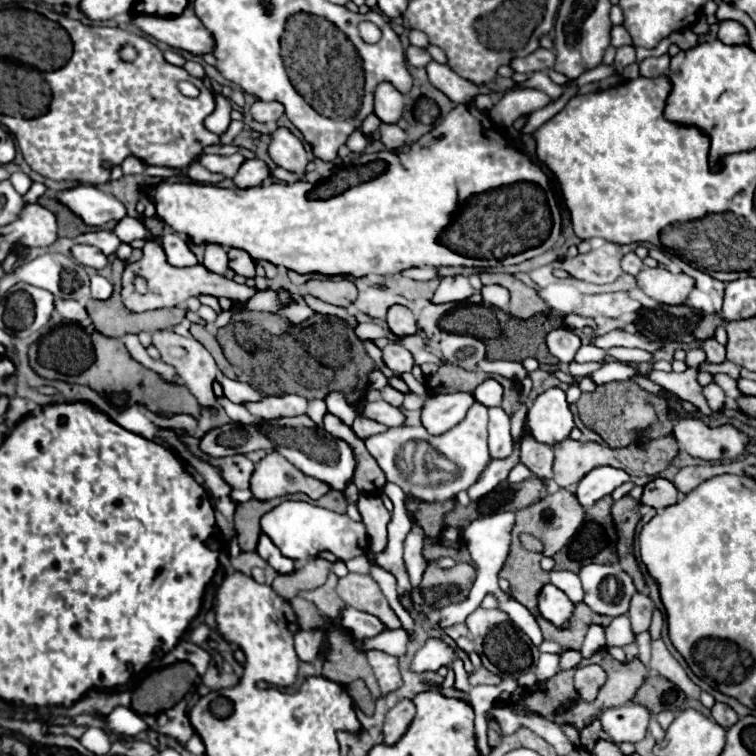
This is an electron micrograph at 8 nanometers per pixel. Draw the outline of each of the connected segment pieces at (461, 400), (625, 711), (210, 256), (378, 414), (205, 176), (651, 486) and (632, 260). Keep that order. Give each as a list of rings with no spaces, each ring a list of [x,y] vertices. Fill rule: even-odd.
[[[467,392],[429,396],[421,410],[421,424],[429,434],[439,436],[457,426],[473,402],[473,396]]]
[[[625,704],[621,708],[609,708],[601,714],[601,726],[615,744],[639,742],[645,738],[649,724],[649,710],[639,704]]]
[[[207,244],[205,248],[205,260],[203,266],[215,274],[225,274],[227,272],[227,250],[219,244]]]
[[[384,400],[367,402],[362,414],[371,420],[375,420],[375,422],[385,424],[385,426],[401,426],[405,420],[401,408],[395,408]]]
[[[199,162],[191,164],[189,170],[187,170],[187,176],[193,180],[193,182],[201,182],[201,184],[219,184],[223,178],[221,174],[215,174],[215,172],[209,172],[207,168],[203,168]]]
[[[655,478],[643,486],[641,504],[647,504],[655,510],[661,510],[661,508],[667,508],[675,502],[677,502],[677,488],[669,480]]]
[[[629,252],[629,254],[623,256],[623,260],[621,260],[621,268],[623,268],[623,272],[635,276],[637,272],[641,272],[641,268],[643,268],[643,260],[641,260],[635,252]]]

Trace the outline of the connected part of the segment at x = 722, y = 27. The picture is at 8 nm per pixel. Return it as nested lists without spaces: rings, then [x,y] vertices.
[[[723,20],[719,24],[719,32],[717,32],[717,38],[723,42],[723,44],[745,44],[749,46],[749,32],[745,30],[743,24],[735,22],[735,20]]]

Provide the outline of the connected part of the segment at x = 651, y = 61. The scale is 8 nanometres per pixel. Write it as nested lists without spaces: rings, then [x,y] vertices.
[[[661,56],[661,58],[645,58],[639,62],[639,72],[643,78],[657,78],[657,76],[663,76],[667,74],[667,68],[669,68],[669,56]]]

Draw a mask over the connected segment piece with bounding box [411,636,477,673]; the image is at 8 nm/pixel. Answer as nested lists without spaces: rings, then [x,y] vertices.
[[[429,638],[425,646],[415,654],[411,668],[415,672],[425,672],[425,670],[439,670],[441,666],[451,666],[455,659],[461,659],[464,662],[465,670],[468,673],[474,672],[474,667],[467,657],[466,653],[449,644],[445,644],[445,638]]]

